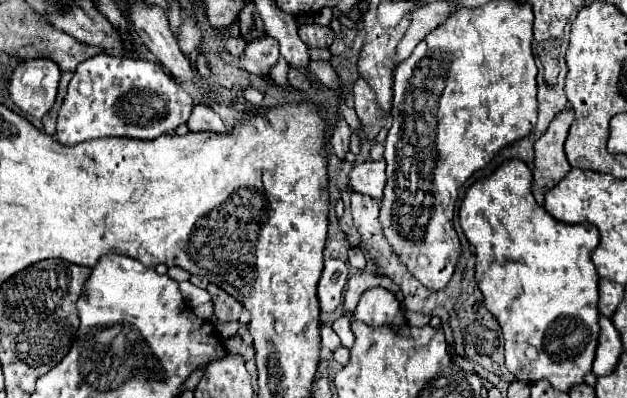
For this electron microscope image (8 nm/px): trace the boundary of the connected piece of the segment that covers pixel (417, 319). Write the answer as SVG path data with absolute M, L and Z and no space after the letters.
M401 303L401 310L410 325L416 327L423 327L423 325L427 325L431 319L431 316L424 315L421 313L415 313L407 310L403 303Z

